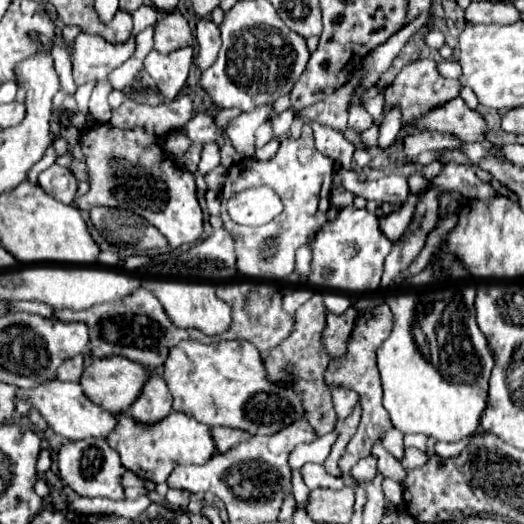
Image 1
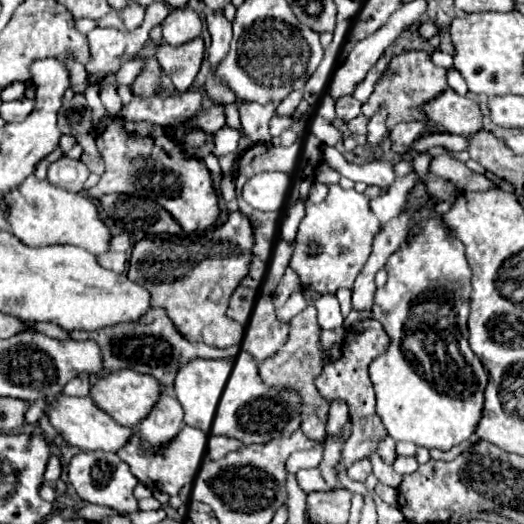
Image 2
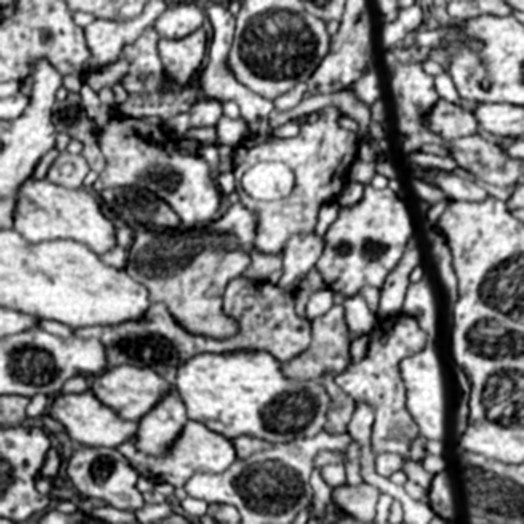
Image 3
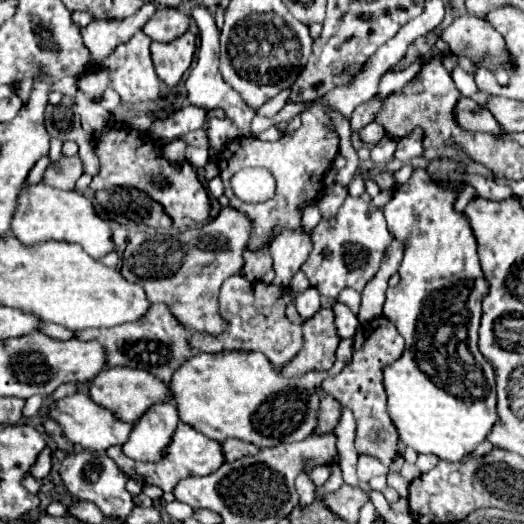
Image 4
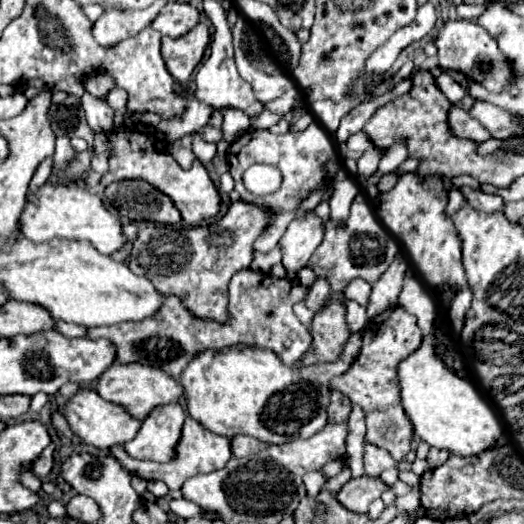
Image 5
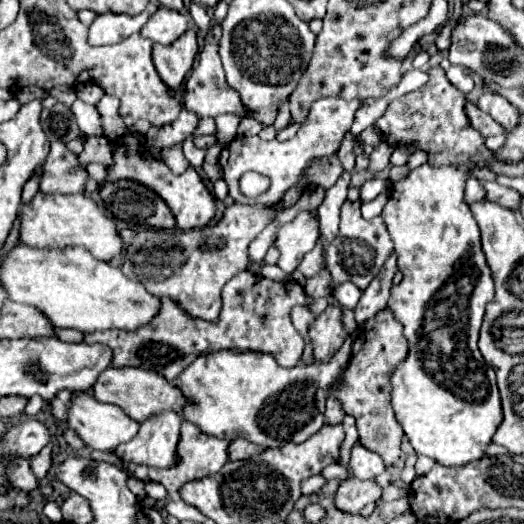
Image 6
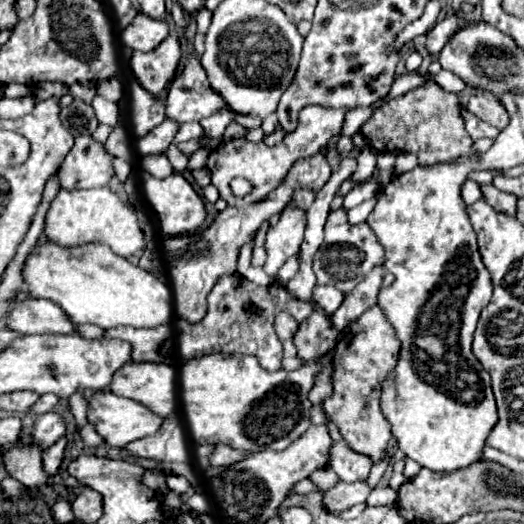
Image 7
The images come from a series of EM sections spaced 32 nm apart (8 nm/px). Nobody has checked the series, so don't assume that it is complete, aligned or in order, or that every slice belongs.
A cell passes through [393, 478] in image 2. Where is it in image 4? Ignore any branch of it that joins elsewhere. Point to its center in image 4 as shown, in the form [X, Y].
[395, 481]

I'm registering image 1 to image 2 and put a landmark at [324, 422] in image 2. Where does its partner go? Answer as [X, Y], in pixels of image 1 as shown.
[331, 414]

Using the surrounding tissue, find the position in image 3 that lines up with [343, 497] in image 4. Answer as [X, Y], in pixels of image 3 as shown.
[361, 492]

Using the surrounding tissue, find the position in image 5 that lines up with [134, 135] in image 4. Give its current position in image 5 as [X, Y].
[142, 130]

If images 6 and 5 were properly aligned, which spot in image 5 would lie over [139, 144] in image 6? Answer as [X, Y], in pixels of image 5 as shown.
[147, 139]

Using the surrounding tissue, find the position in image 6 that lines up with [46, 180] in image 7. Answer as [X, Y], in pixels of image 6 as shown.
[23, 187]

